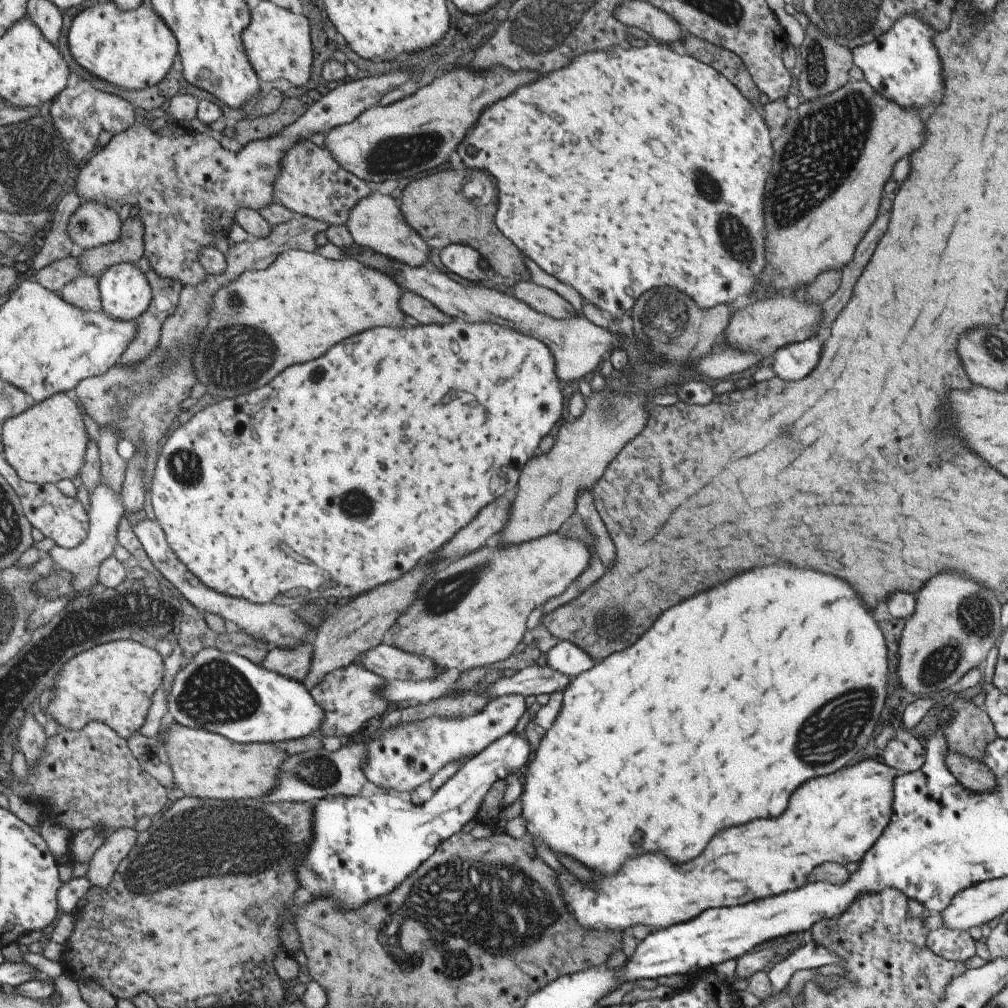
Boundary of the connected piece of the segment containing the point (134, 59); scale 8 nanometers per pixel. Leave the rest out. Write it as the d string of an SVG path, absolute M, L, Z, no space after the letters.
M99 2L80 12L68 31L68 48L70 54L76 60L78 66L82 66L90 76L100 78L112 86L124 88L124 90L144 90L156 86L173 67L178 52L178 43L174 34L166 22L150 10L146 4L140 4L140 8L134 10L122 10L114 2Z

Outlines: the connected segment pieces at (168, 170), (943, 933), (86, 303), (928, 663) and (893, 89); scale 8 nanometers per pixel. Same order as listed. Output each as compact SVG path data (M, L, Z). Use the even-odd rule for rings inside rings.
M396 70L384 76L360 75L355 80L344 80L336 86L325 90L320 100L311 102L307 111L298 120L270 138L245 143L238 152L232 152L222 147L212 136L196 133L183 128L179 124L167 124L158 130L153 130L151 119L145 123L134 123L124 132L114 135L110 142L98 151L90 160L84 162L74 182L72 190L81 198L81 202L100 202L108 208L119 210L124 205L139 207L139 217L144 224L145 255L150 268L170 280L178 280L183 286L198 286L207 272L200 262L202 248L214 248L213 233L227 236L232 225L236 224L236 214L241 208L251 208L260 212L262 208L276 202L274 199L274 182L280 174L280 158L286 150L290 150L298 140L309 140L313 134L327 135L337 126L356 120L362 112L374 108L384 94L395 88L408 84L412 70Z
M942 927L928 934L928 949L949 961L968 960L976 954L976 941L968 931Z
M80 274L63 286L59 292L60 298L84 312L100 312L102 305L98 280L96 276Z
M942 572L930 578L916 594L916 610L905 620L899 642L898 676L906 692L924 694L923 696L938 695L947 689L956 689L964 674L968 674L973 668L982 668L989 651L998 643L1002 634L1000 608L1001 604L992 590L958 572Z
M903 16L880 38L851 50L852 62L864 73L864 81L886 100L904 108L928 108L944 88L942 62L934 46L934 34L934 29L924 24L919 16Z

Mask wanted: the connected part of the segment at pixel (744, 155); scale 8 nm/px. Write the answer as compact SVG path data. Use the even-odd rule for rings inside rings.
M647 44L642 48L620 48L620 46L614 47L610 50L596 50L596 52L589 52L588 54L582 54L582 56L576 56L572 60L572 64L566 66L566 68L560 68L560 70L554 70L547 74L541 75L536 82L532 84L526 84L526 86L520 86L516 88L514 94L509 94L508 98L499 100L496 104L484 108L484 112L480 114L476 126L468 130L468 134L464 136L464 140L460 142L460 146L456 148L458 156L462 158L467 170L484 170L491 176L496 178L498 184L498 210L494 217L496 226L500 229L506 239L510 239L521 250L521 252L531 258L542 268L548 272L548 274L558 278L560 282L572 286L582 296L584 302L590 303L596 306L608 317L616 318L616 320L623 316L623 314L630 310L634 303L648 290L652 288L670 287L684 292L688 296L691 302L694 302L700 310L710 310L713 306L720 306L720 304L732 305L734 300L739 296L754 295L758 288L758 284L761 280L762 272L766 268L766 226L764 224L764 190L766 188L766 178L770 176L770 170L772 170L772 158L774 156L774 150L772 150L772 139L770 138L770 132L768 126L766 126L765 119L756 111L754 105L744 98L744 95L723 75L720 74L715 68L696 60L696 57L688 56L684 54L681 56L668 46L664 44Z

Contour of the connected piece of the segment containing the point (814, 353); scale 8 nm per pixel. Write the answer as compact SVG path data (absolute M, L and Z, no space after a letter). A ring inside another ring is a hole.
M817 336L806 340L790 343L784 348L778 348L772 362L772 370L782 380L800 380L812 372L812 368L818 364L822 344L816 340Z

